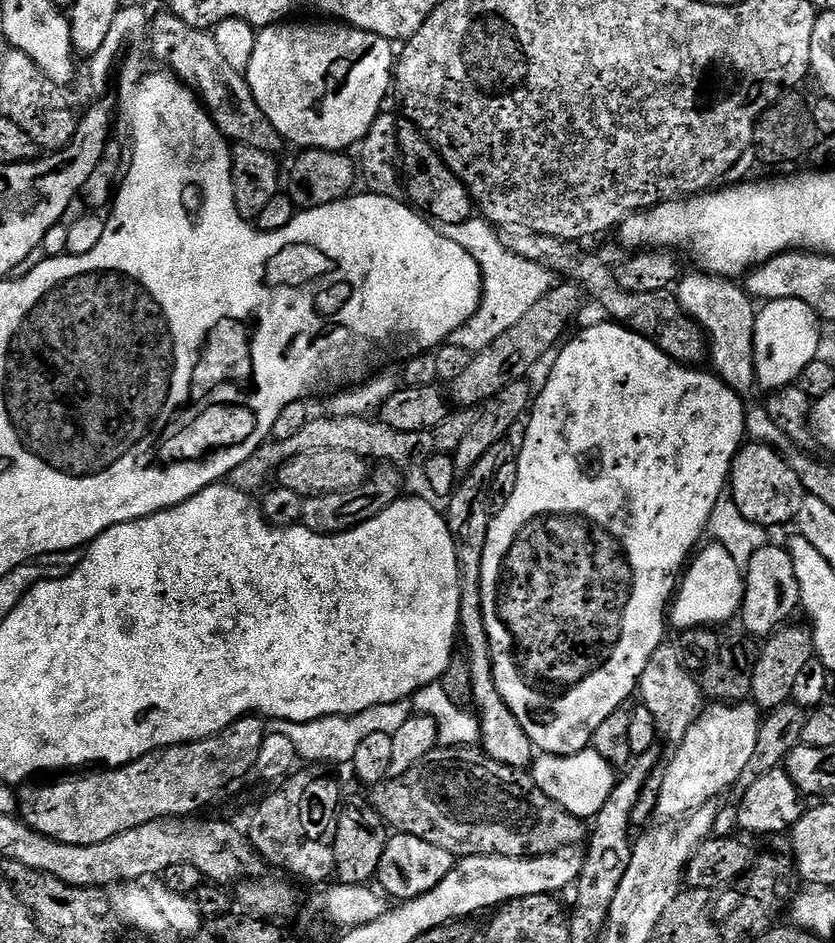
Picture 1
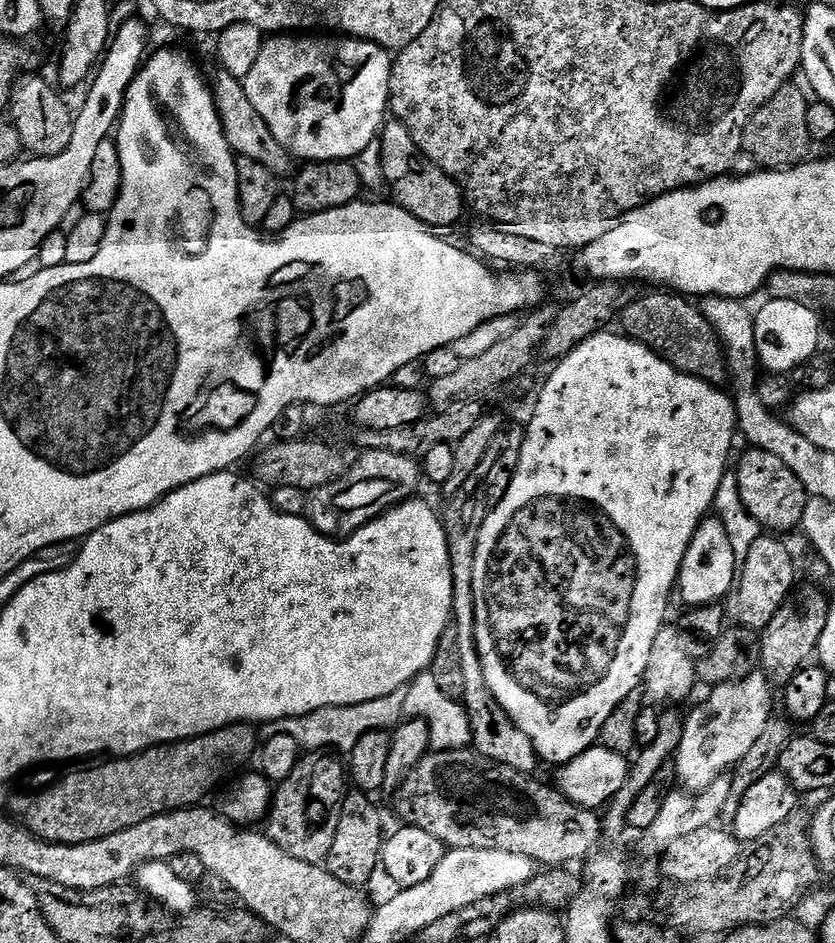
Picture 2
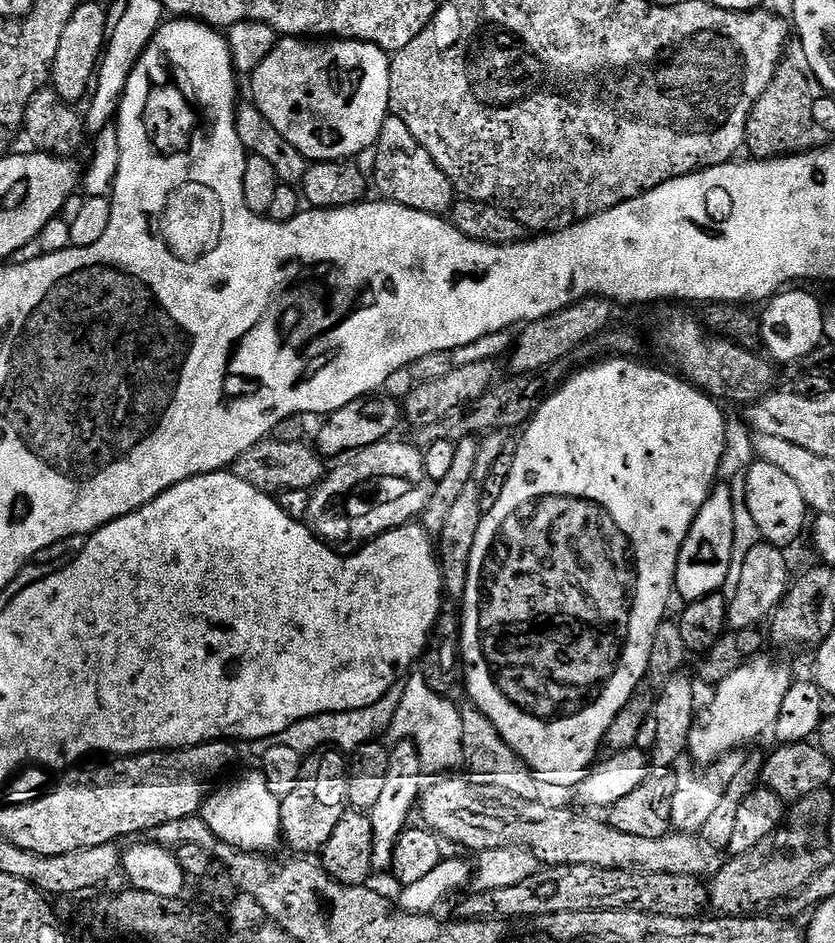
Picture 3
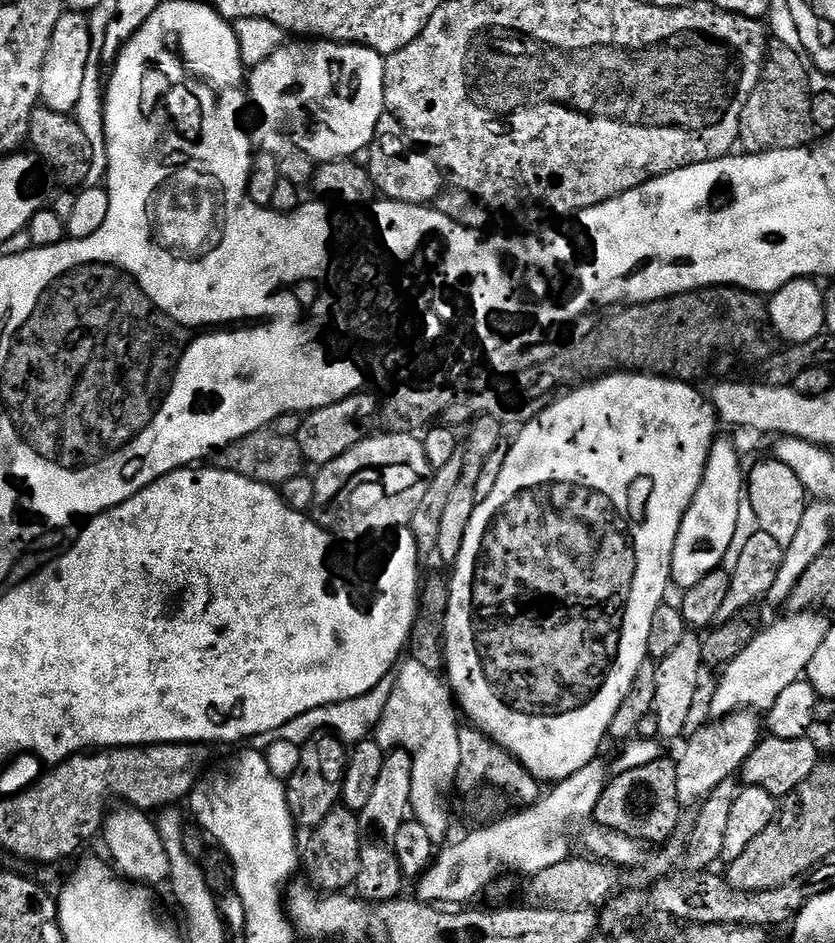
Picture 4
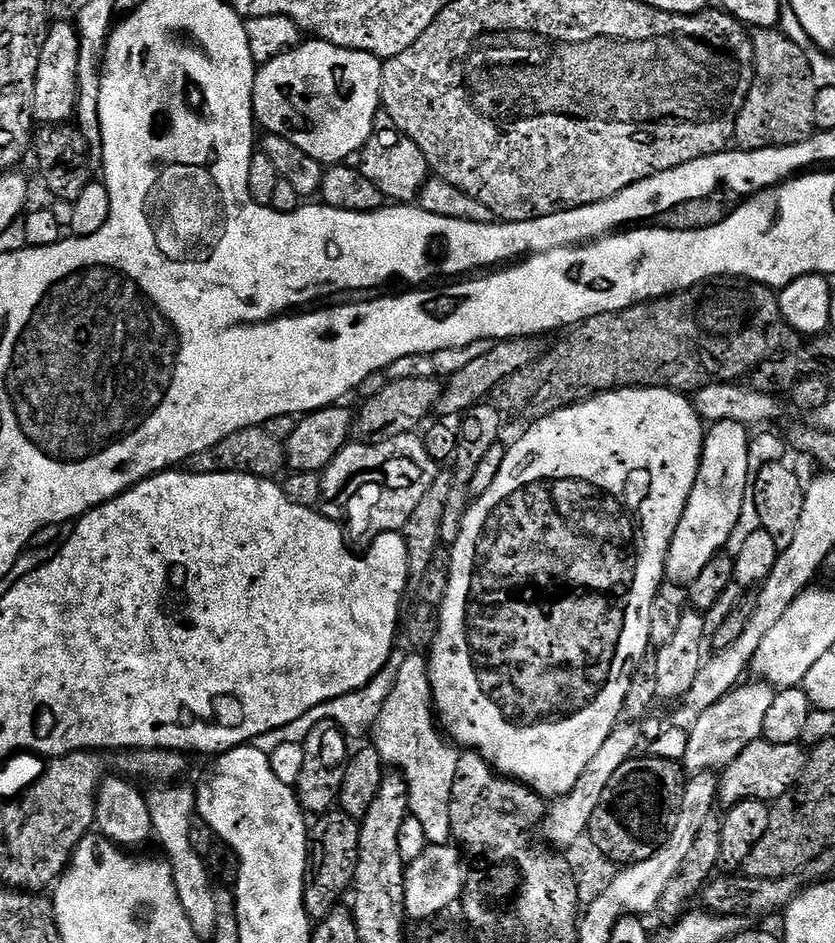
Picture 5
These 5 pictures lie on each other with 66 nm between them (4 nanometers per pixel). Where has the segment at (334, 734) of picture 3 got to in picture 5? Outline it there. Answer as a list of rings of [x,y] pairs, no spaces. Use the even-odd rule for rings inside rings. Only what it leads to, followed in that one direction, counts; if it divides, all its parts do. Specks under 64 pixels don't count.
[[[402,646],[394,648],[391,652],[391,658],[388,660],[385,667],[375,676],[374,679],[364,688],[348,693],[344,696],[339,696],[338,699],[327,700],[324,704],[319,704],[314,710],[307,711],[302,718],[288,723],[284,727],[275,728],[275,730],[267,732],[266,734],[258,735],[252,741],[252,746],[263,753],[270,754],[274,750],[282,746],[283,743],[294,742],[301,744],[306,737],[309,736],[310,731],[318,726],[322,721],[334,721],[343,731],[345,735],[350,738],[367,735],[372,728],[372,724],[377,720],[377,716],[382,705],[389,698],[391,690],[394,688],[394,682],[398,680],[398,673],[400,667],[406,662],[406,658],[410,655],[409,651]]]

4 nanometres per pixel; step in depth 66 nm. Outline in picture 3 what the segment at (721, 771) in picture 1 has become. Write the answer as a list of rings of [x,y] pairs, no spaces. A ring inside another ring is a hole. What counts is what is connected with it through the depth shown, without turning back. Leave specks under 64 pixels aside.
[[[760,654],[738,666],[732,674],[715,685],[712,701],[701,707],[688,735],[687,755],[693,756],[700,766],[707,766],[723,754],[739,749],[740,744],[756,740],[773,727],[779,716],[783,699],[794,676],[780,664]]]

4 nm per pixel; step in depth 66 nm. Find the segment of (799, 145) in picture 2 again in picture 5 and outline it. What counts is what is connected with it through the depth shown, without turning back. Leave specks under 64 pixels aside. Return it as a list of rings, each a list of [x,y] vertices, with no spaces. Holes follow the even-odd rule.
[[[757,28],[751,33],[751,37],[756,77],[752,79],[750,94],[736,119],[735,143],[745,152],[753,152],[763,148],[785,148],[809,140],[817,131],[814,126],[814,98],[817,86],[811,70],[809,53],[776,28]]]

